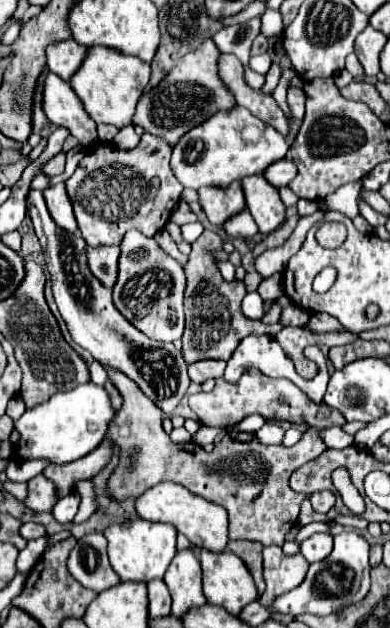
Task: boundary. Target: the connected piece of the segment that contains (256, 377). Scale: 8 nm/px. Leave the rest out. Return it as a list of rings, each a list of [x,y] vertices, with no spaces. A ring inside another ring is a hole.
[[[257,370],[245,372],[237,384],[229,384],[223,378],[215,382],[215,388],[211,392],[199,392],[189,396],[189,408],[197,414],[199,422],[205,426],[223,426],[231,428],[239,424],[249,414],[261,414],[267,422],[273,420],[287,420],[291,424],[307,424],[309,428],[331,428],[331,426],[343,426],[347,420],[337,412],[335,408],[329,408],[327,404],[315,404],[307,400],[307,396],[289,380],[277,380],[263,376]]]

